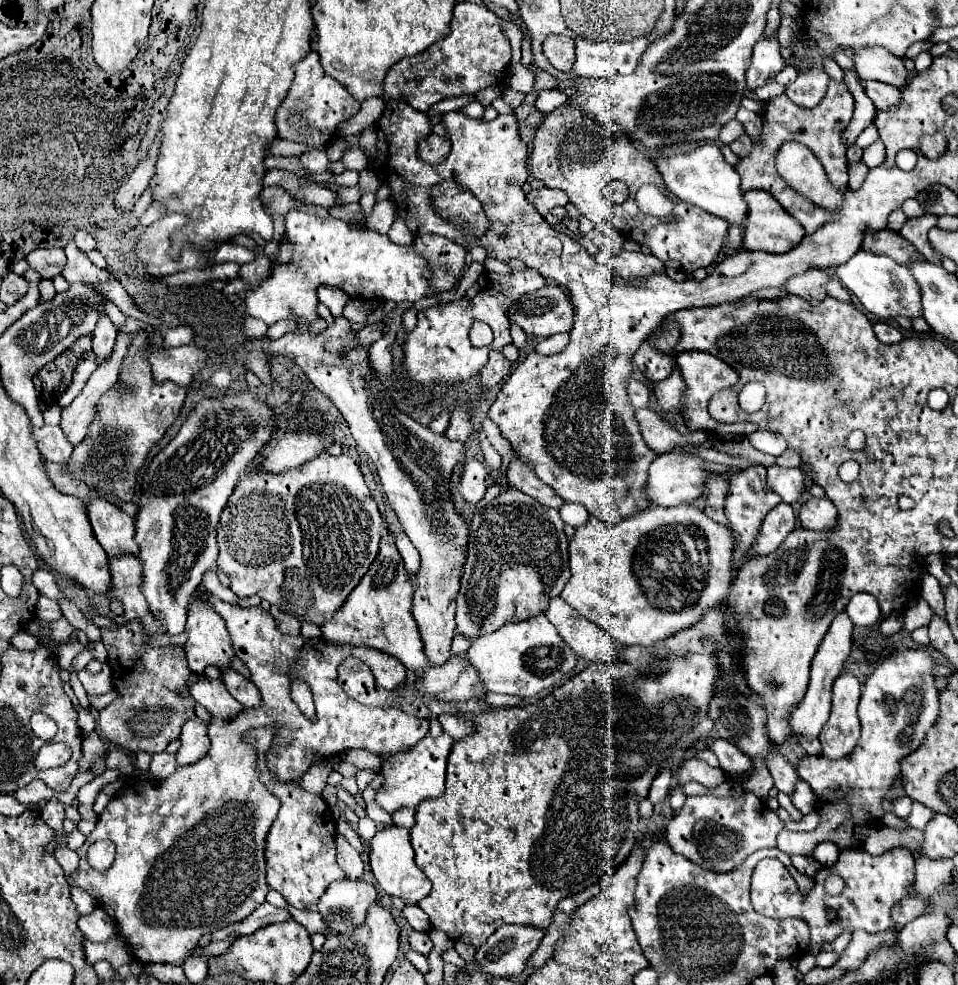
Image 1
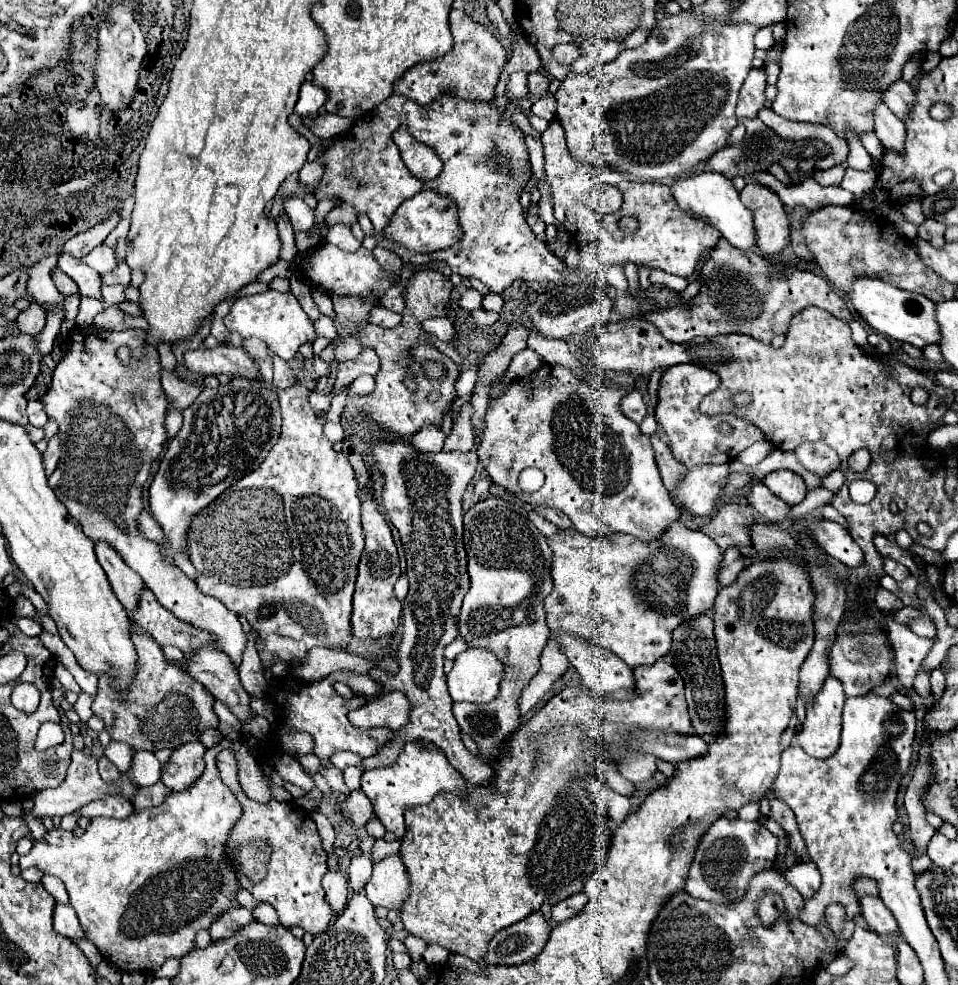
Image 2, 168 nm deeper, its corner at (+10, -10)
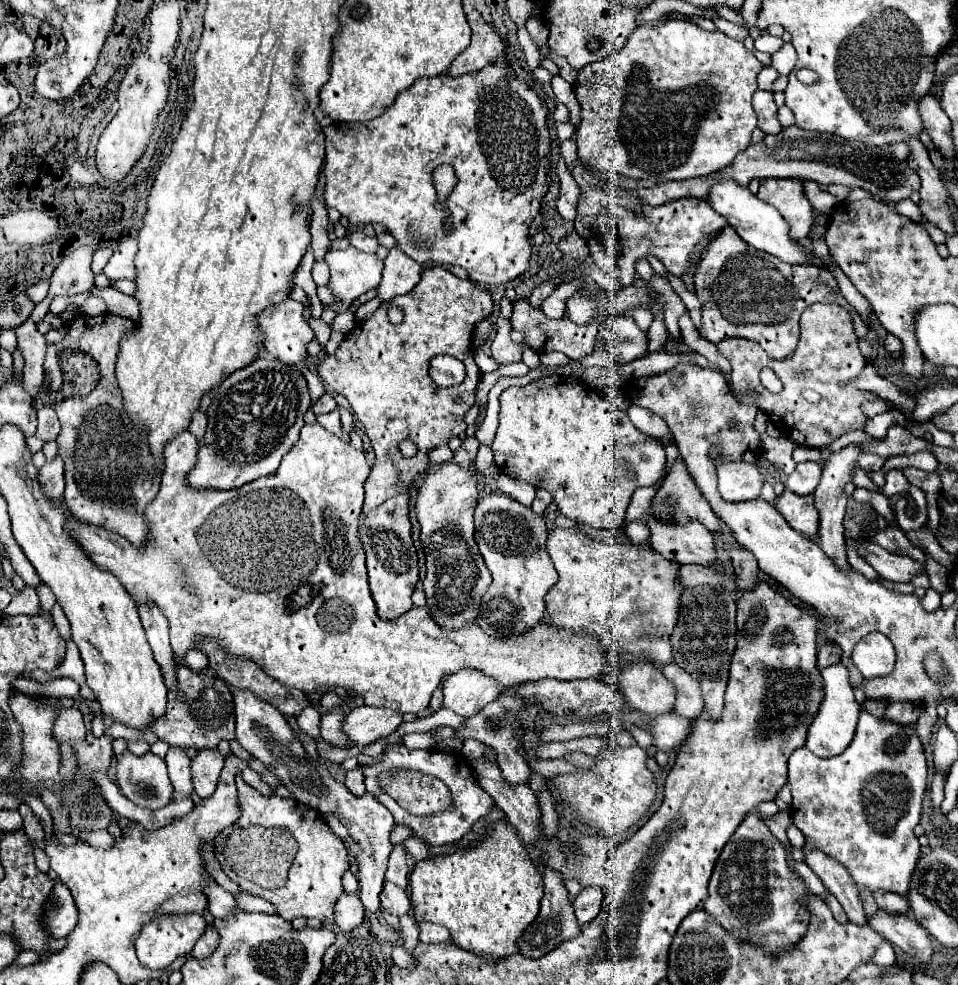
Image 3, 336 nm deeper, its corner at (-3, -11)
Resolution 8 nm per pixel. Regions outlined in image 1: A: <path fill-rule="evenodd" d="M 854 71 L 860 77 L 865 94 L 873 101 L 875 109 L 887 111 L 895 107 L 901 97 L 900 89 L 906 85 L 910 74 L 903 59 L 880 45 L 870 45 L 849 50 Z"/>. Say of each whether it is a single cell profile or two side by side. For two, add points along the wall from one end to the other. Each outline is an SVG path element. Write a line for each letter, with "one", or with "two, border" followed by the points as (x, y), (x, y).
A: two, border (860, 79), (878, 79), (891, 83), (899, 89)

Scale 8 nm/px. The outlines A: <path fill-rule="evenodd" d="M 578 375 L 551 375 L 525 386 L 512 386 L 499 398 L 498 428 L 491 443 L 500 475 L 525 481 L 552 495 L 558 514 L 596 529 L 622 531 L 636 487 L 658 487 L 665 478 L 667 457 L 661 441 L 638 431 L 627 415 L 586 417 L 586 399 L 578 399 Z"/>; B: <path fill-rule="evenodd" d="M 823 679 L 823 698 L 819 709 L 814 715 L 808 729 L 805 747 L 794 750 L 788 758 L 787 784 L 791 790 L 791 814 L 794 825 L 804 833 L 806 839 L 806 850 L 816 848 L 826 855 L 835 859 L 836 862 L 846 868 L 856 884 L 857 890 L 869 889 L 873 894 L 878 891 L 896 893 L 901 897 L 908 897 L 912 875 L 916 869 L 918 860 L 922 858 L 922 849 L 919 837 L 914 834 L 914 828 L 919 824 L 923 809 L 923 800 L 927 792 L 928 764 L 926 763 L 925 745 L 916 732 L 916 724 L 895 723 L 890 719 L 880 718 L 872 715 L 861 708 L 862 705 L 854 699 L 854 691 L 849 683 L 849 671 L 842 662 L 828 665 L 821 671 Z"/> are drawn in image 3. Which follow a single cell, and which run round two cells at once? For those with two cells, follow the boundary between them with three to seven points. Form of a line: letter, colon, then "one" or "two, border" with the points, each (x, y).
A: one
B: two, border (861, 708), (851, 741), (841, 752), (830, 757), (820, 757), (805, 746)

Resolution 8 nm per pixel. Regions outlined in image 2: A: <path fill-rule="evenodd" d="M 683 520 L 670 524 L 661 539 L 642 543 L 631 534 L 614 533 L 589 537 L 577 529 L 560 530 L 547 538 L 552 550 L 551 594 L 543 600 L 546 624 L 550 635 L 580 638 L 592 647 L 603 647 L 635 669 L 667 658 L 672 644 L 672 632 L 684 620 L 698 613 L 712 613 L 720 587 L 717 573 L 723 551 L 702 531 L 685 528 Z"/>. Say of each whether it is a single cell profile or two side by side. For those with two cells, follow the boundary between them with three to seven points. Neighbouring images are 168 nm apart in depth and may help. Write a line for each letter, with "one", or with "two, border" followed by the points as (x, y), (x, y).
A: one

